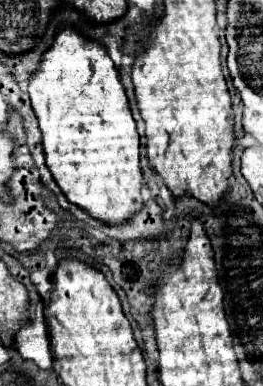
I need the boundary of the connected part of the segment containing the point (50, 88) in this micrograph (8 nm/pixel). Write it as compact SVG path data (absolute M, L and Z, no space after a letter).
M60 27L52 45L42 53L38 69L30 75L28 85L32 109L40 121L46 165L62 193L92 217L106 223L124 223L142 209L142 169L140 137L132 119L128 99L114 61L98 39L90 39L74 27Z

